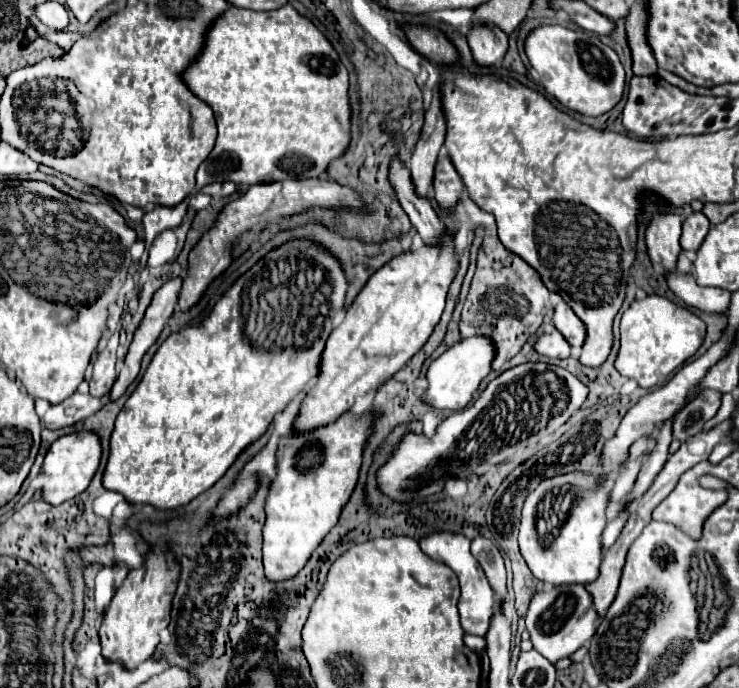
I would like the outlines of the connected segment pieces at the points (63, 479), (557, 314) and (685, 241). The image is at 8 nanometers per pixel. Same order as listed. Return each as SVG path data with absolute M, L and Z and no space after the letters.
M76 431L76 433L56 439L52 443L52 447L44 459L44 467L42 467L42 471L48 475L48 479L42 487L44 501L48 501L50 505L60 505L60 503L80 495L90 485L94 473L98 471L100 459L102 459L100 437L92 431Z
M558 303L554 309L554 327L566 337L572 351L579 351L586 339L584 323L574 315L574 311L566 303Z
M692 211L686 219L684 219L684 225L682 225L682 237L680 237L680 245L684 251L696 251L706 233L710 229L710 221L704 213L696 213Z

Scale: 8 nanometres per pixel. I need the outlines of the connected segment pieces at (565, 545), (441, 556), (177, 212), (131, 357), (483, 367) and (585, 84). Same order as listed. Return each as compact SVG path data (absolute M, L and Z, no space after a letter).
M564 473L540 481L526 497L520 517L520 551L530 571L546 583L582 583L598 577L602 563L602 531L608 523L606 507L610 491L606 483L594 485L594 473Z
M430 533L420 541L420 549L432 557L438 563L446 563L458 577L460 581L460 589L462 589L462 597L458 603L458 611L460 611L460 619L462 619L462 629L466 633L478 635L478 637L486 637L488 629L490 629L490 621L494 617L494 591L488 585L488 579L482 571L482 567L478 565L478 561L472 557L470 553L470 539L460 535L460 533Z
M182 201L176 207L154 207L154 211L148 211L142 219L142 227L144 227L144 243L146 249L152 245L154 237L164 231L164 229L172 229L178 227L182 223L182 217L186 213L186 201Z
M172 279L168 283L164 283L156 293L154 293L154 299L150 303L150 307L146 309L146 315L140 323L140 327L136 329L134 333L134 341L128 349L128 355L124 359L124 367L112 387L112 401L118 399L126 387L136 379L138 371L140 371L140 361L144 357L144 353L156 343L162 327L166 325L166 321L170 319L172 311L174 311L174 305L176 305L176 299L178 299L178 291L180 291L180 283L182 279Z
M470 337L470 339L458 341L456 345L452 345L448 351L444 351L438 359L430 363L426 373L428 389L422 395L422 401L440 411L464 409L470 403L480 381L492 371L490 369L492 359L494 359L494 345L488 337Z
M544 25L526 37L526 55L540 73L544 89L564 107L586 117L600 117L612 111L624 95L626 73L616 51L588 31L572 31L562 25Z

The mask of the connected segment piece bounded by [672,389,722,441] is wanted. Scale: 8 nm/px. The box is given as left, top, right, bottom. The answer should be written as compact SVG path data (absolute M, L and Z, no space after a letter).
M704 389L692 403L688 403L678 417L674 419L674 437L680 441L686 441L688 437L702 431L702 425L712 419L720 407L722 393L716 389Z

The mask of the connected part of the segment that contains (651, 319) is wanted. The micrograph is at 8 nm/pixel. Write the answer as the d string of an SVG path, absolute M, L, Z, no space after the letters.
M648 295L644 301L634 301L630 305L630 309L624 311L624 315L622 315L622 321L620 321L620 351L618 351L618 357L614 361L614 367L624 377L636 379L640 387L652 389L660 383L662 377L672 375L684 361L688 361L698 351L698 347L704 341L704 335L706 335L706 325L692 311L672 303L666 297Z

